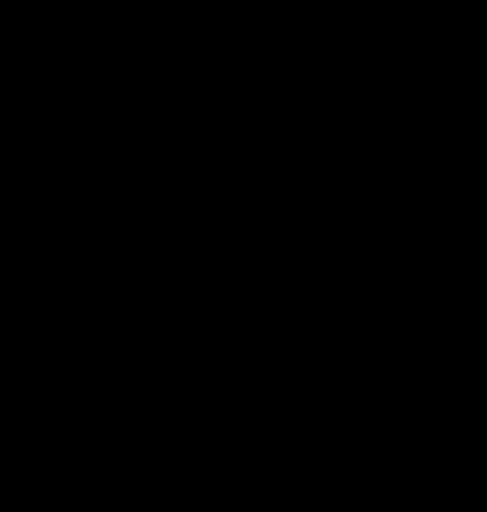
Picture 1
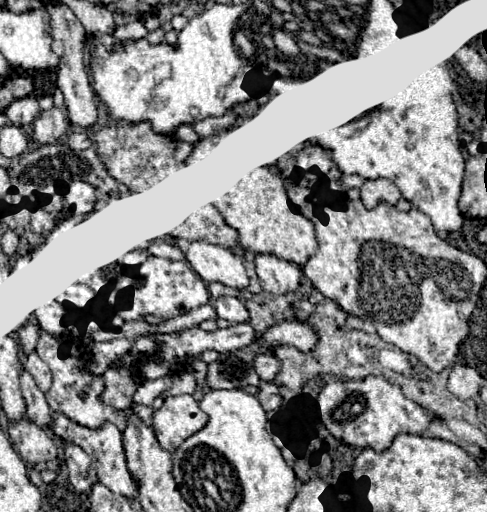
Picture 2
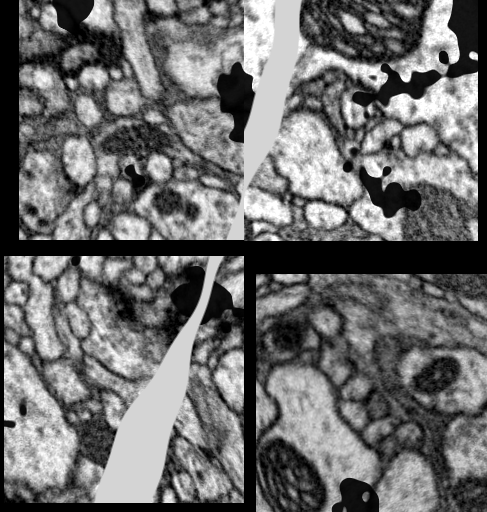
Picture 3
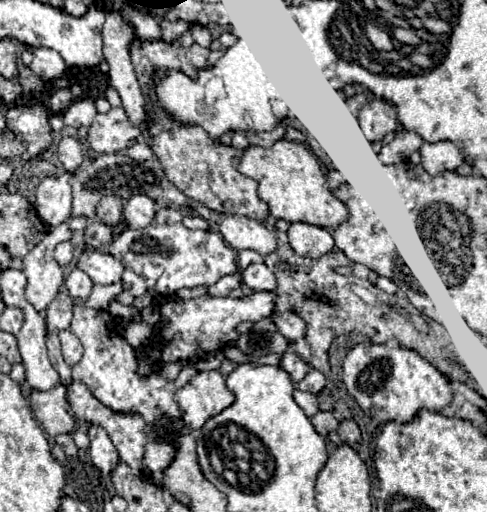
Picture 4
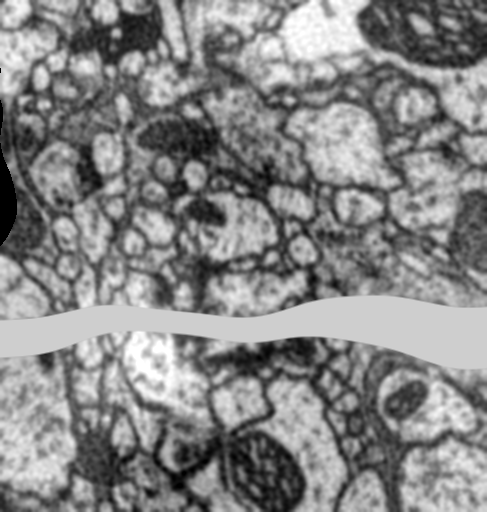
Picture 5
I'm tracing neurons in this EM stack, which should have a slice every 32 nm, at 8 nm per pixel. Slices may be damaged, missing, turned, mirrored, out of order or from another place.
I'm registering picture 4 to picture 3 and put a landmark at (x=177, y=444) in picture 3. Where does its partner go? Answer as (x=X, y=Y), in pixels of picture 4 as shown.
(x=116, y=469)

